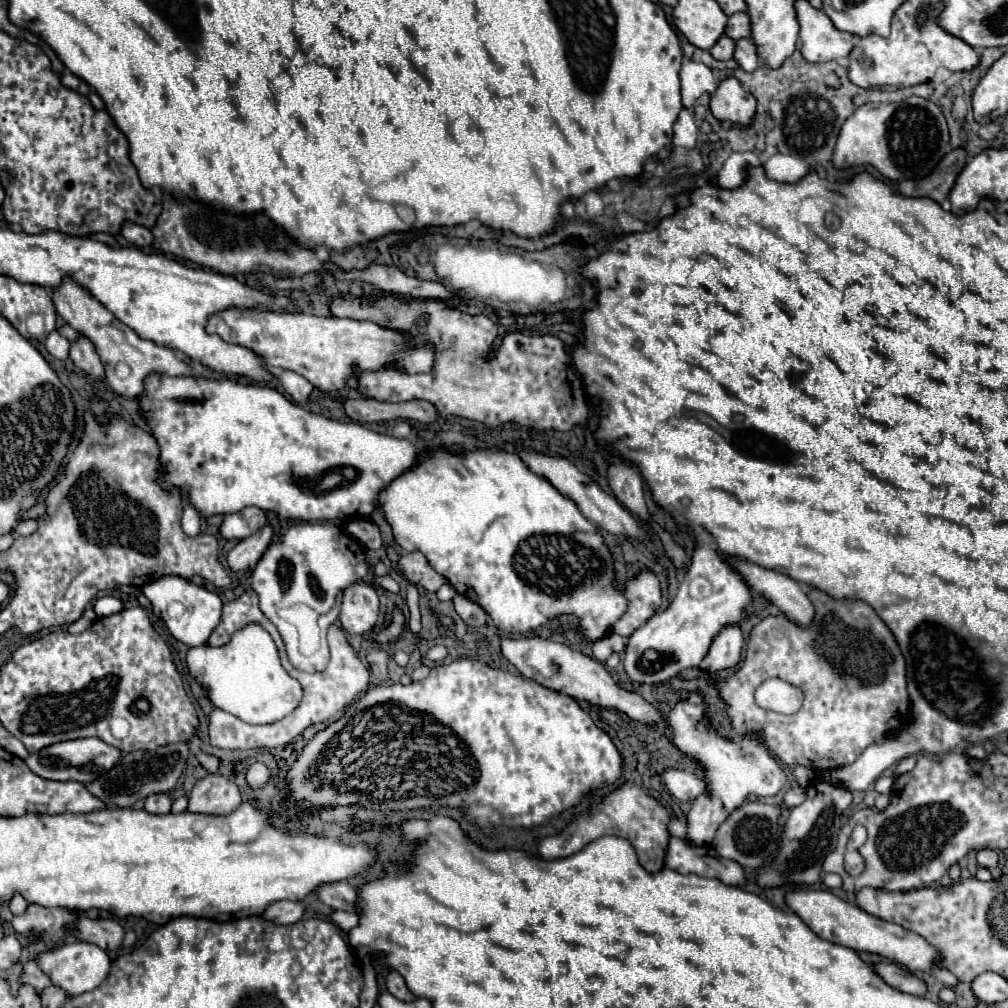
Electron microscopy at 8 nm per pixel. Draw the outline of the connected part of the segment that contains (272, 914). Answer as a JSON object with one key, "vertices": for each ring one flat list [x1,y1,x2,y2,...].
{"vertices":[[276,901,264,911,262,917,278,925,290,925,300,921,302,915,304,915,304,905,300,901]]}

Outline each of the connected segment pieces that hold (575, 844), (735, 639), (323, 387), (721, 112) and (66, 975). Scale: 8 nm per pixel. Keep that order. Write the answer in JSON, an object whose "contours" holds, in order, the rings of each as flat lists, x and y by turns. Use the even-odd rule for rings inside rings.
{"contours":[[[624,783,620,789,610,793,602,803,594,805,590,813,584,813,584,815,576,817,574,823,570,823,560,835,546,837,538,845,538,853,540,853,540,859,546,859,546,861,562,859,562,857,570,857,570,855,578,853,582,847,586,847,588,843,592,843,600,837,614,835,614,837,628,839,634,845,634,851,638,855,640,865,648,873,656,873,664,867,666,845,668,845,668,839,670,839,670,835,666,831,668,821,670,821,670,813,658,801,648,797,638,785]],[[738,625,724,627,712,641,712,647,704,661,700,663,702,671,718,673,724,667,732,667,740,661,740,653,744,647,744,635]],[[226,309,208,321,208,333,218,333,228,343,238,343,258,353,268,367,282,367,306,377,318,391,332,395,346,385,356,371,382,371,386,367,404,373,430,373,434,367,434,343,414,345,414,337,400,329,386,329,372,321,316,317,306,313,272,313,258,309]],[[724,79,710,101,710,111,718,121,748,127,756,115,756,99,744,91,738,79]],[[86,941,66,943,62,947,58,947,56,951,44,951,36,957,36,963,52,979,52,983,62,987,70,997,96,989,110,973,110,957,106,955,106,951,100,949,98,945,90,945]]]}

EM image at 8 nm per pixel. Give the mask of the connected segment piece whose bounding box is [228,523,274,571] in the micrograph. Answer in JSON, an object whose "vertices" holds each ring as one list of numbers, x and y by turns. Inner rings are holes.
{"vertices":[[266,523,258,533,250,535,248,539,240,541,230,553,228,553,228,565,232,571,244,571,244,569,252,569,258,559,262,557,262,553,268,549,270,541,272,541,274,529,270,523]]}

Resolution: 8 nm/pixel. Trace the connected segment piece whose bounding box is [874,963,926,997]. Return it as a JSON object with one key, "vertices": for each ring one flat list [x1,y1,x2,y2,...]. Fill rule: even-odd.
{"vertices":[[880,963,874,969,888,985,892,985,904,993,910,993,910,995,918,995,918,997,926,995,926,983,918,975,910,973,908,969,900,967,896,963]]}

